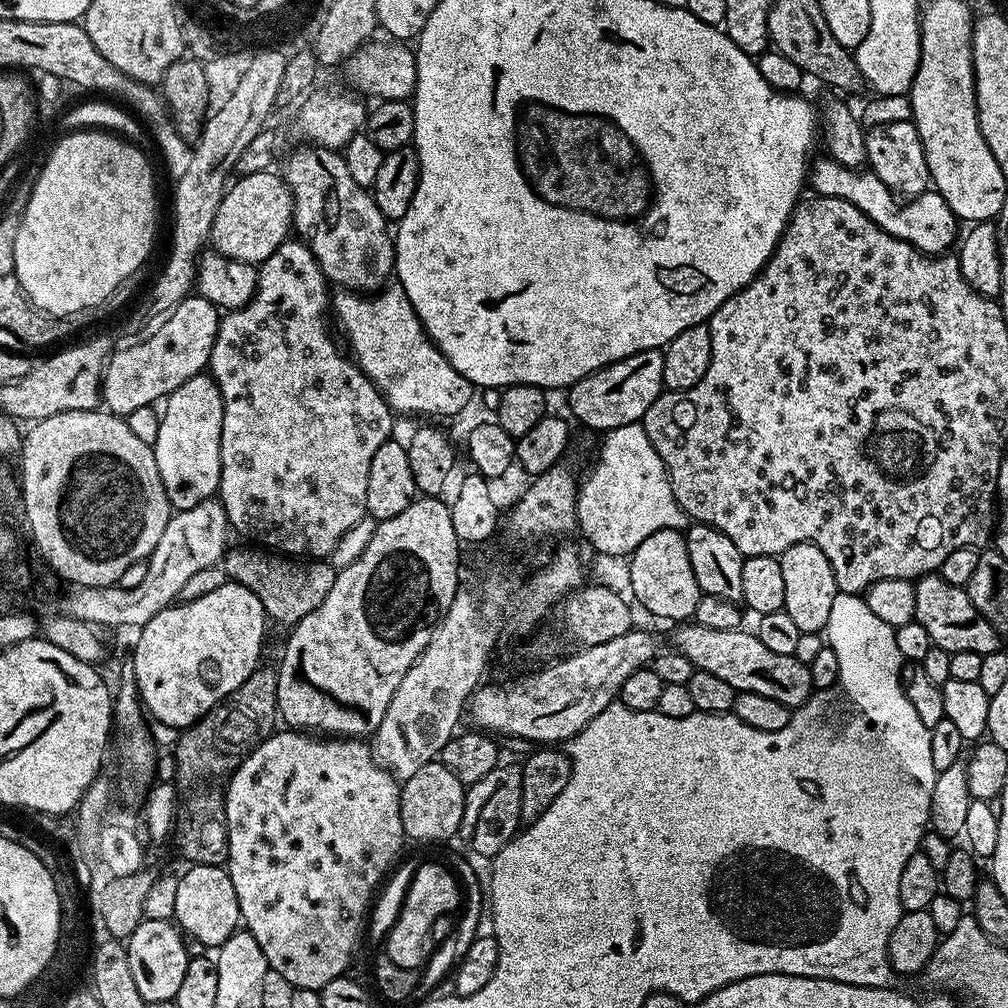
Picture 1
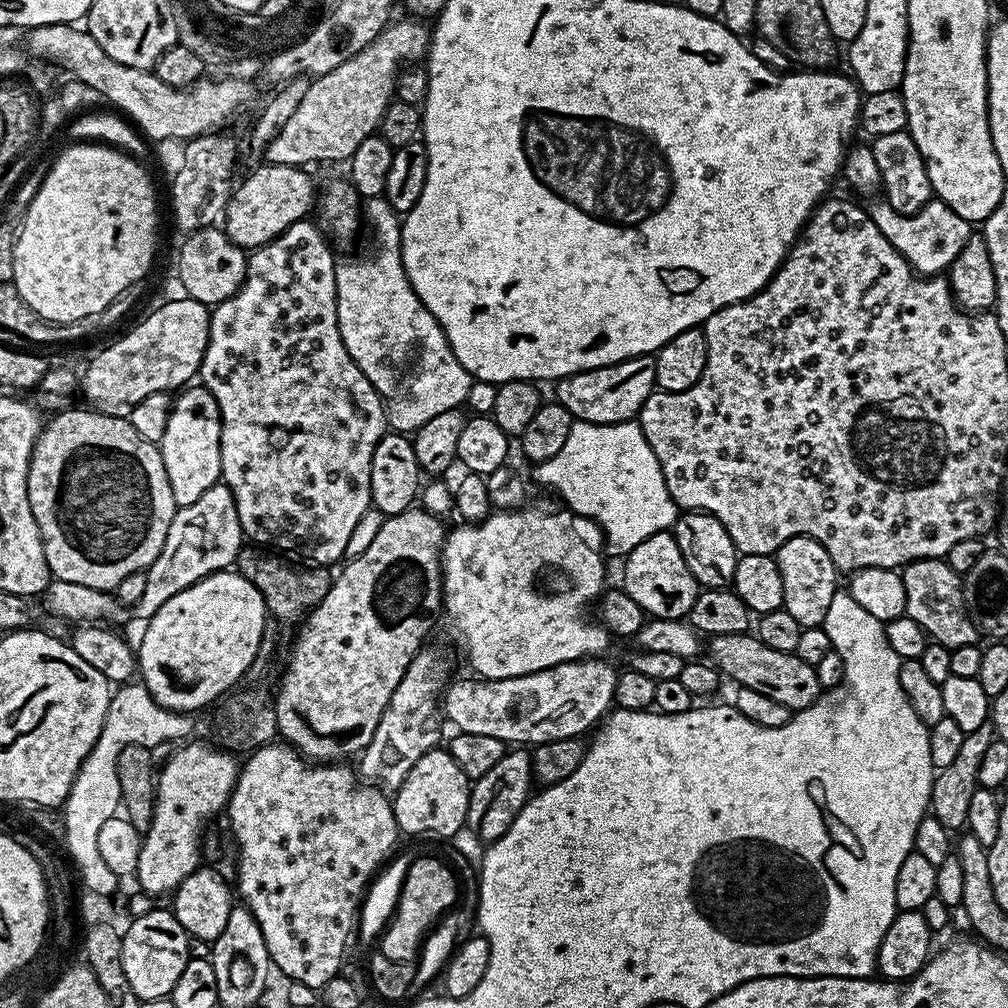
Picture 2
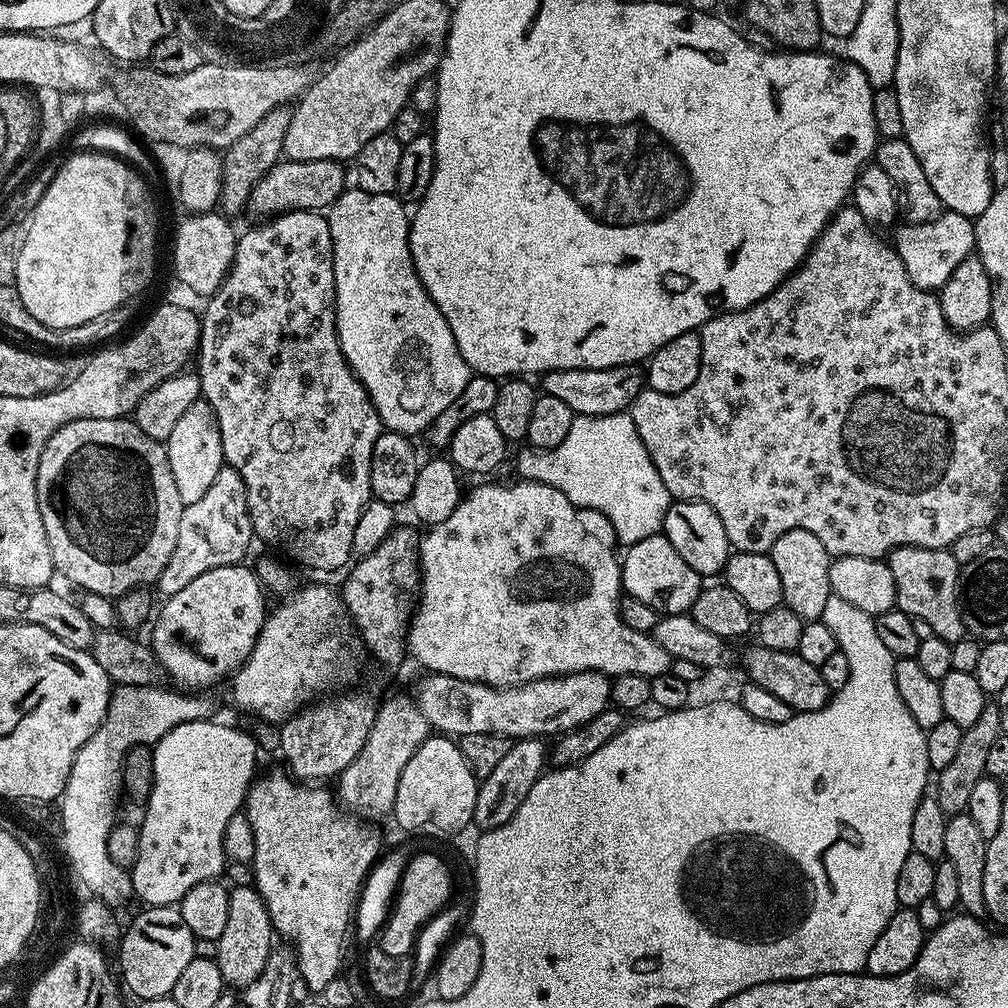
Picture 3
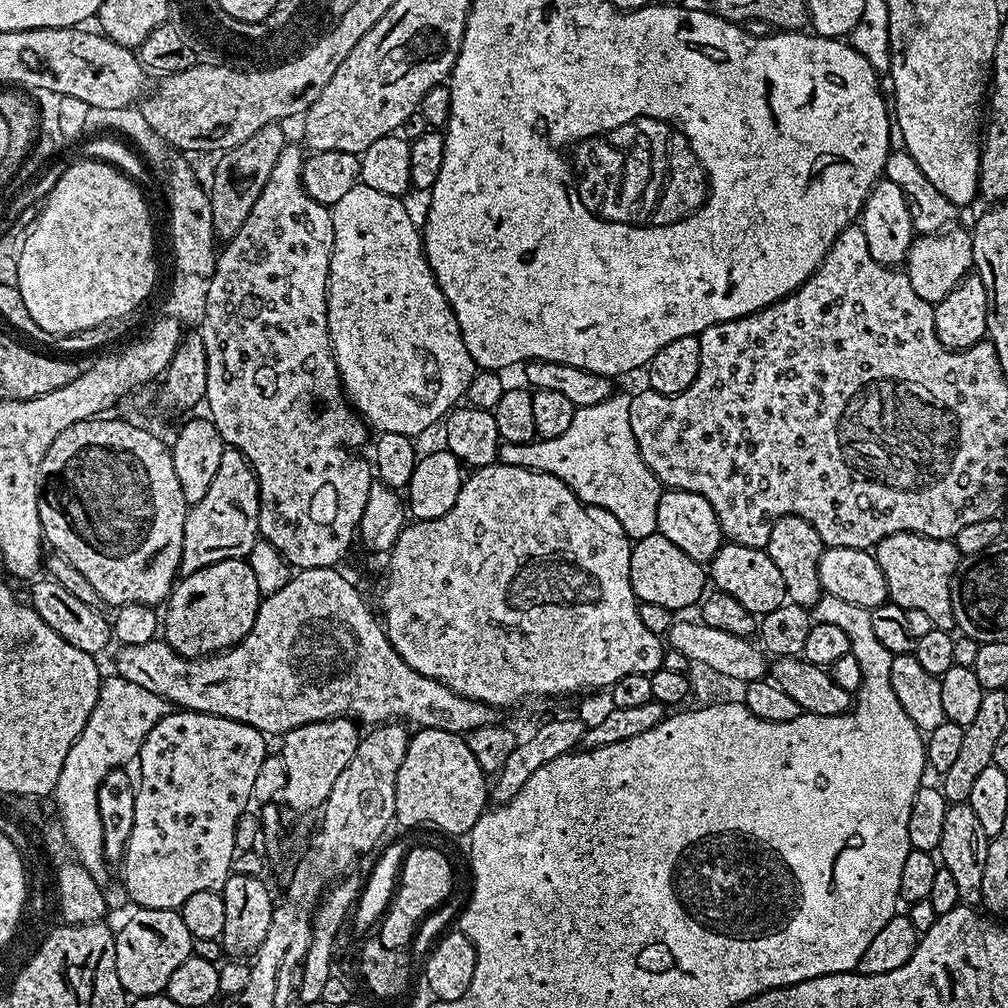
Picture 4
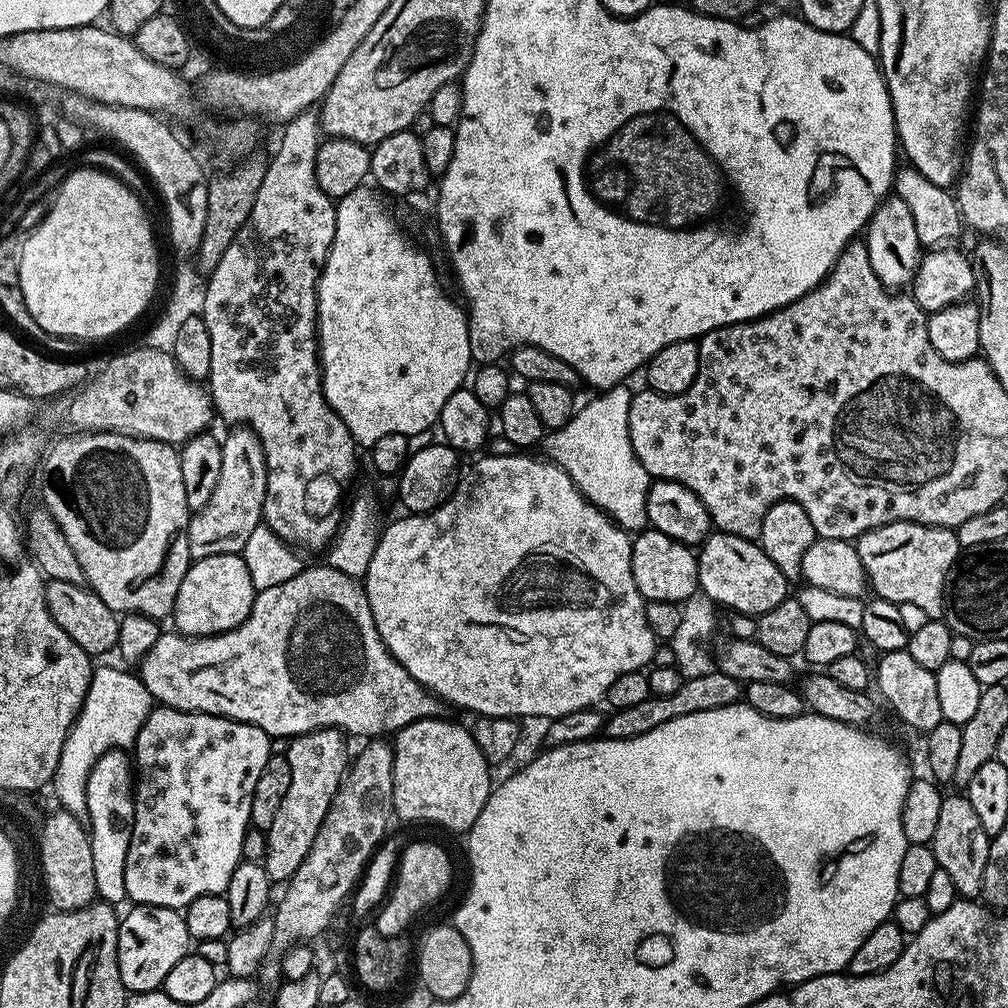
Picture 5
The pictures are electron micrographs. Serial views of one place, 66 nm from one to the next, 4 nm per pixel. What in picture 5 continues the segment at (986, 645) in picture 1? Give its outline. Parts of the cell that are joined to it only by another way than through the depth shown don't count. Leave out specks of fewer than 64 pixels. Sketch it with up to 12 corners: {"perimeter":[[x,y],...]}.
{"perimeter":[[899,520],[854,543],[871,591],[943,617],[953,529]]}

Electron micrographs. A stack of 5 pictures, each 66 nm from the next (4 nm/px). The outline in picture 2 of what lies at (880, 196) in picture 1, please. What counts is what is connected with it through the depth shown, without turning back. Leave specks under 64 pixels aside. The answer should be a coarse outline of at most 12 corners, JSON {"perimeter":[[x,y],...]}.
{"perimeter":[[933,198],[912,216],[872,221],[919,275],[951,268],[974,233]]}

